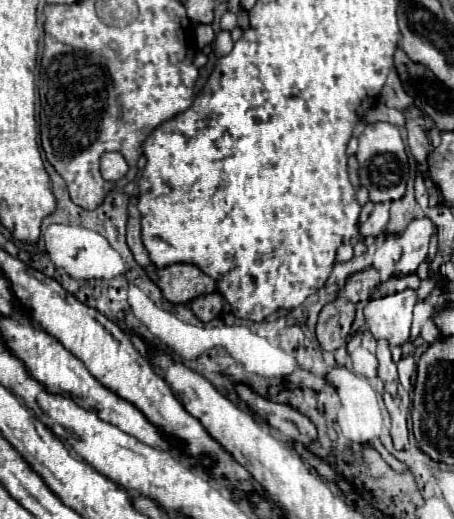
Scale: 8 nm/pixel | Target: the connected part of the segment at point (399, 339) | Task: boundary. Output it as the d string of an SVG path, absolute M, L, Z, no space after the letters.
M404 290L380 300L370 300L364 308L366 326L376 340L386 340L390 348L402 346L410 336L412 308L418 296L414 290Z

